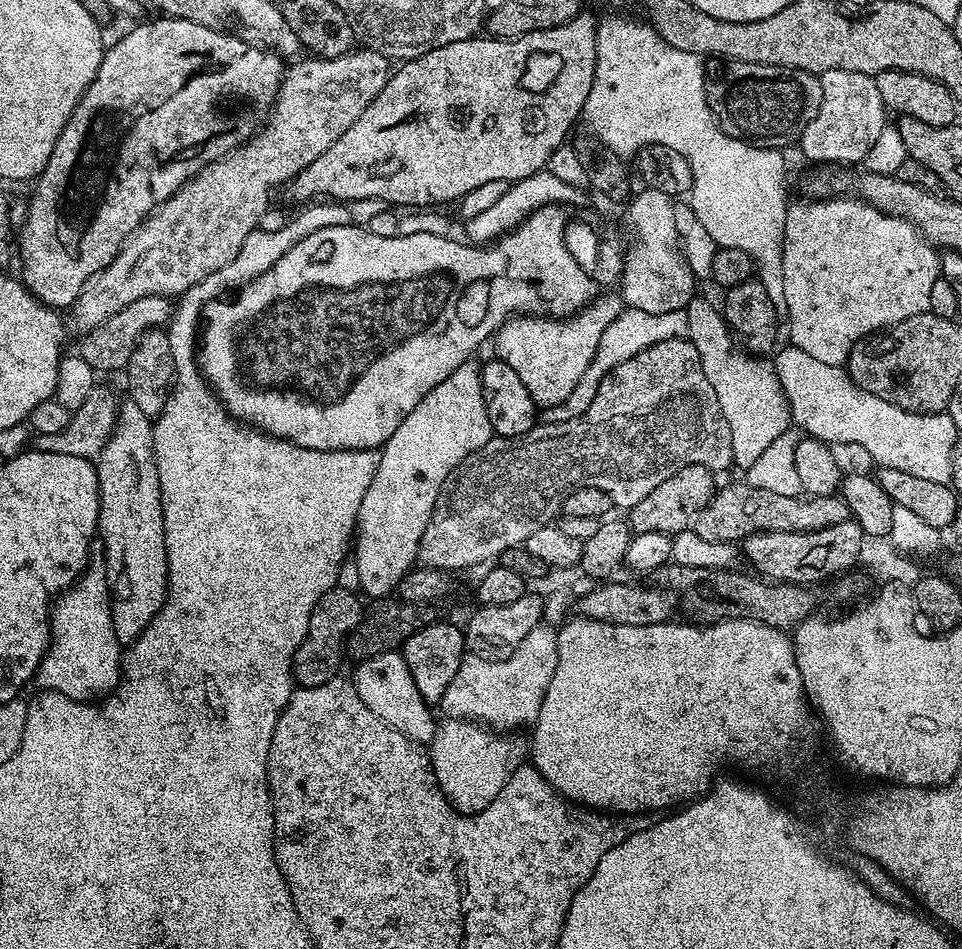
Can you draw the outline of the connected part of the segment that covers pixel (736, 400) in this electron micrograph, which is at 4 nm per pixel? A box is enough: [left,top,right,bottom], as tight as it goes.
[686,298,792,470]

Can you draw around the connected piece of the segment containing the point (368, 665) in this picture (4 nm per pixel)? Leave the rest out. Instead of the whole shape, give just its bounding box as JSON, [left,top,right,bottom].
[350,651,438,745]

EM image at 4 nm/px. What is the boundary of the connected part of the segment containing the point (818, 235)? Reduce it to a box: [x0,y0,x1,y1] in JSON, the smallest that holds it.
[782,196,941,367]

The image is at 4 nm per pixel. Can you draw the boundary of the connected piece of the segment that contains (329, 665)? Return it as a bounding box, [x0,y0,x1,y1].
[292,586,362,687]

